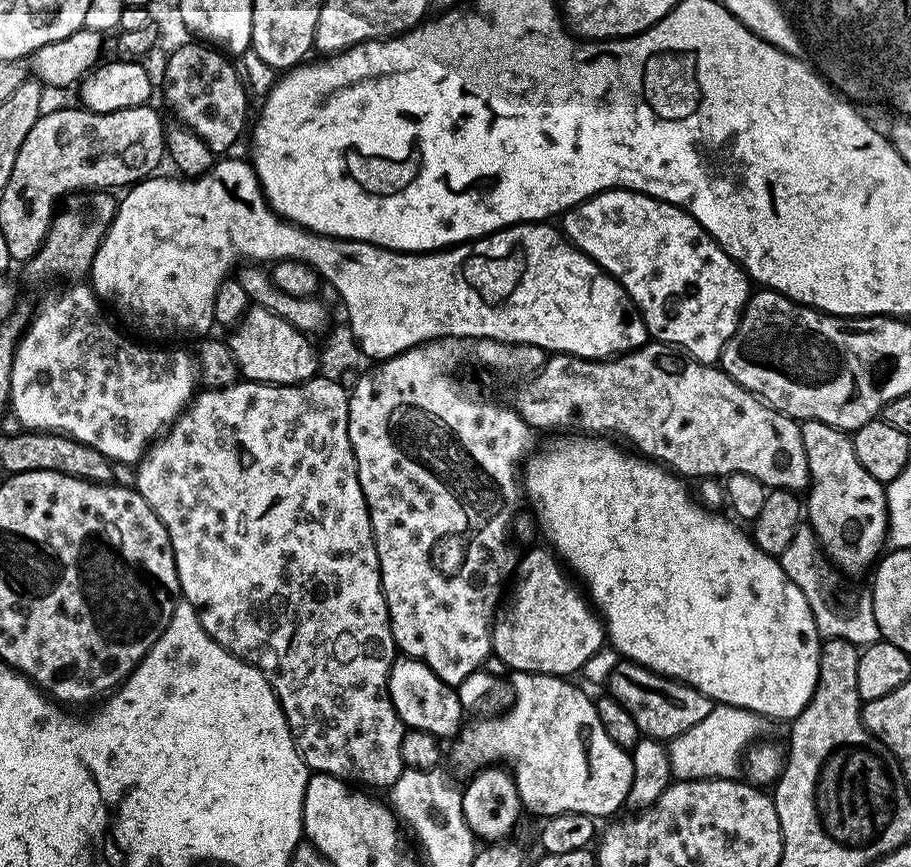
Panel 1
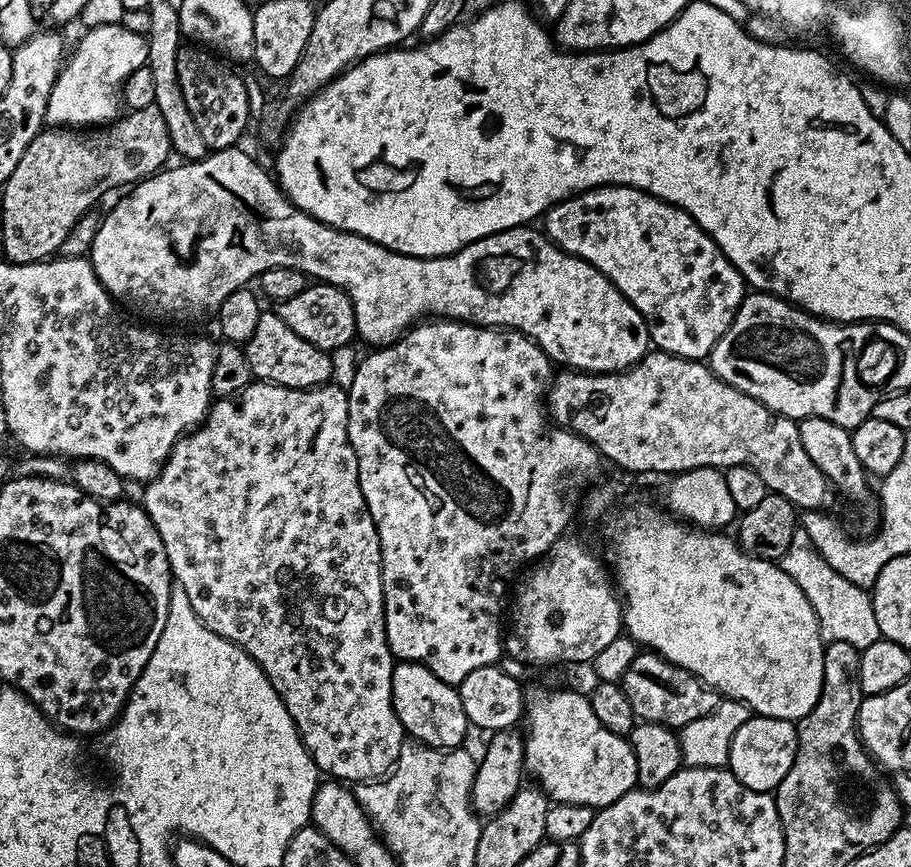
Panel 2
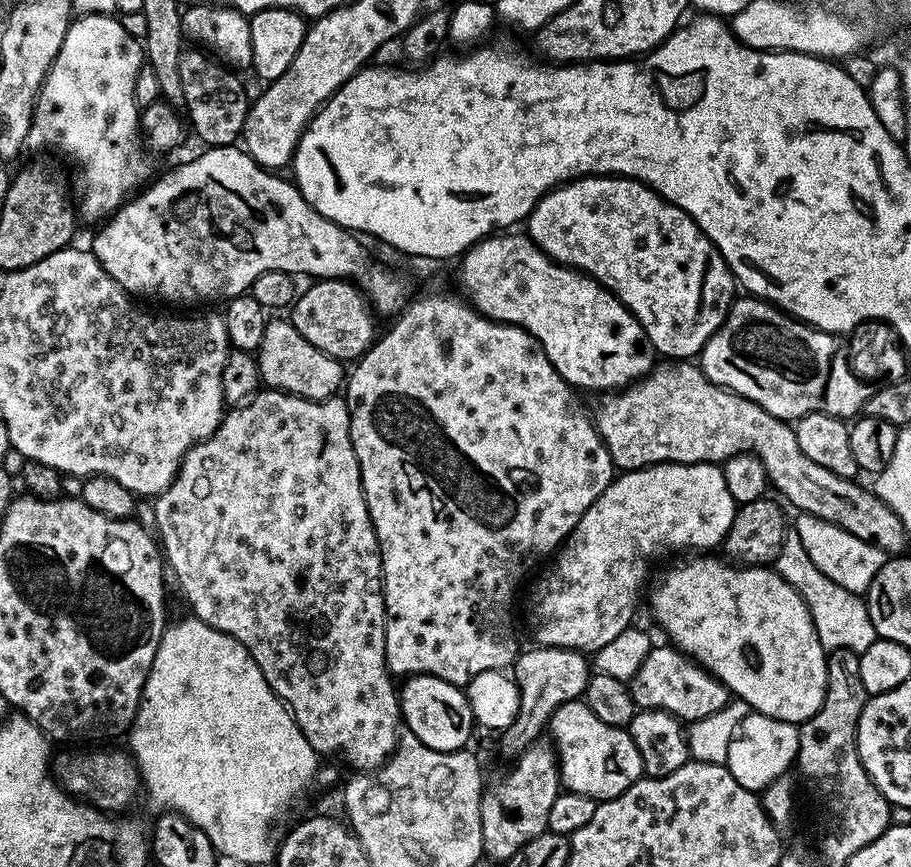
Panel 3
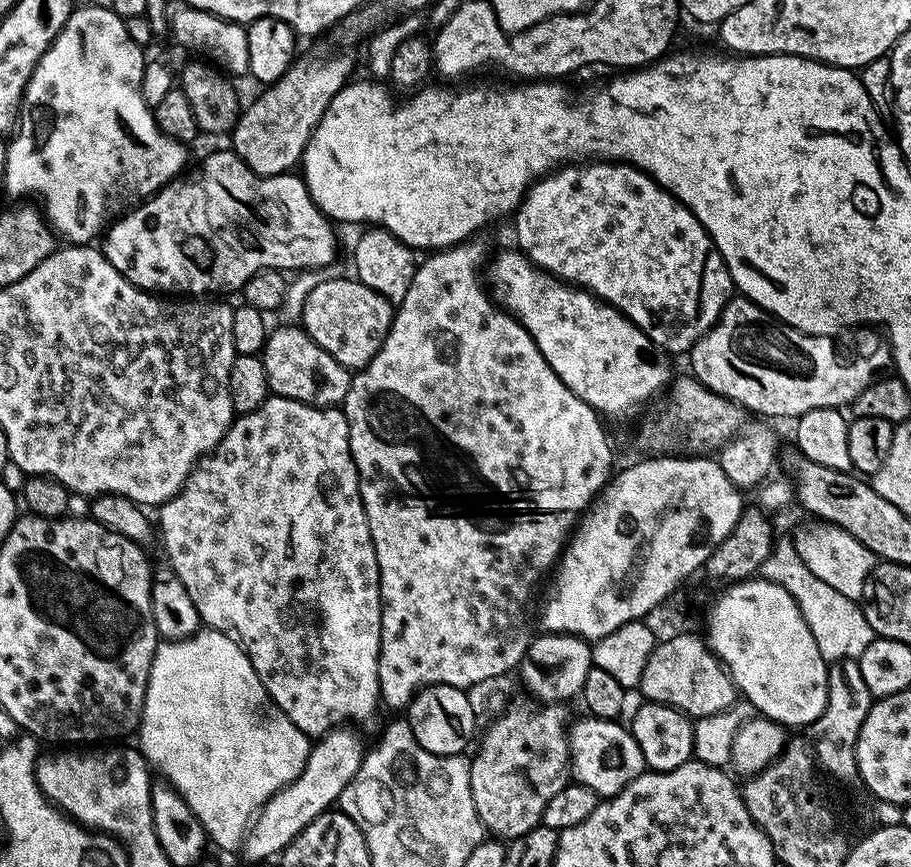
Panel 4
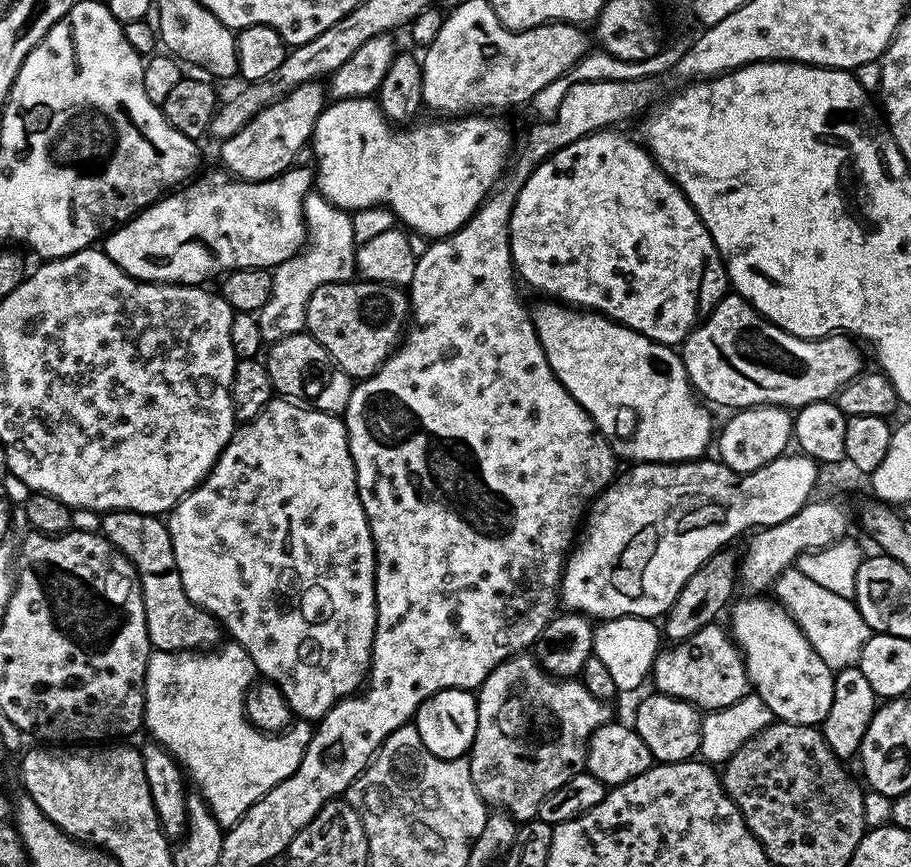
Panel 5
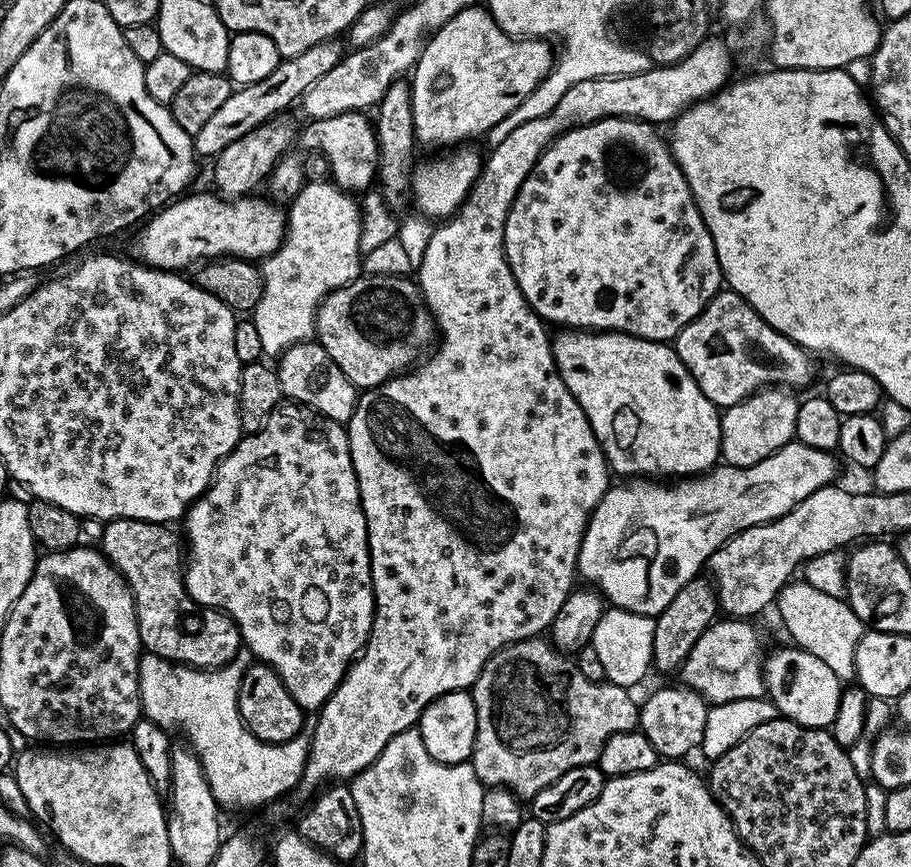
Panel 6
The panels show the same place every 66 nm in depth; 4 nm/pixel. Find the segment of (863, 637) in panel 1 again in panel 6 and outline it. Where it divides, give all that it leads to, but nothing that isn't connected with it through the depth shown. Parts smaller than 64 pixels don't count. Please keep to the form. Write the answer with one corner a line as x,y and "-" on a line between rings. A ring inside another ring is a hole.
792,580
781,588
777,606
780,618
797,647
821,659
842,682
855,679
856,648
865,634
866,625
854,614
851,604
839,596
823,593
810,586
808,581

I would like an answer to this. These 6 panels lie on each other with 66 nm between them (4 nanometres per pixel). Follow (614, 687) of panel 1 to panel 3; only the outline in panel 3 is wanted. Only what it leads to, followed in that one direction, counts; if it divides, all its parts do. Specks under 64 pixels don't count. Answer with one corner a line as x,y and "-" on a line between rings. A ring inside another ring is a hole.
653,646
646,654
646,662
638,666
638,674
630,681
632,697
637,709
662,710
678,717
682,722
701,720
710,714
718,714
730,699
728,687
717,676
711,676
702,665
679,648

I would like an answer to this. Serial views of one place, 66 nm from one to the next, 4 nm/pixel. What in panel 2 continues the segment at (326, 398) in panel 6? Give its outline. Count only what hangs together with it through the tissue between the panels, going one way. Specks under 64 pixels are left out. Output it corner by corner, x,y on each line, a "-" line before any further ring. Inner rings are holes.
261,311
258,326
254,334
250,334
247,344
243,345
246,358
250,362
250,370
257,381
266,384
277,384
287,388
318,388
333,379
332,356
318,346
306,342
306,338
298,338
286,322
276,315
275,311

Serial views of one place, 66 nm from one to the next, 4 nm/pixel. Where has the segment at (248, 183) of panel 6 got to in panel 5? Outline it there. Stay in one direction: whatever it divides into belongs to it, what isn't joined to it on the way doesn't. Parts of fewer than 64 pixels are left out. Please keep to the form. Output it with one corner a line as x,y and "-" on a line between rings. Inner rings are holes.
313,82
302,84
294,90
290,90
281,100
275,101
272,105
266,106
260,112
254,114
250,122
246,122
244,126
232,137
226,137
219,145
220,160
229,168
231,175
237,180
273,180
276,176
281,176
287,172
289,168
297,163
296,155
303,148
309,147
312,131
318,122
320,112
326,107
326,99
324,100
324,92
326,96
326,88
323,83

